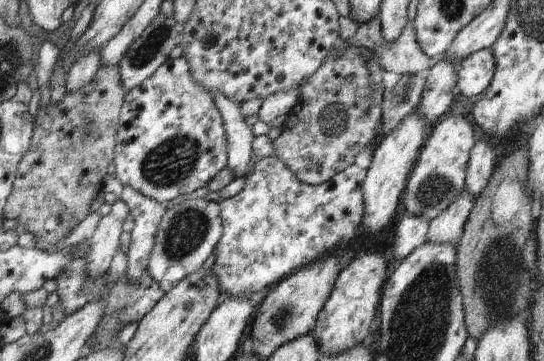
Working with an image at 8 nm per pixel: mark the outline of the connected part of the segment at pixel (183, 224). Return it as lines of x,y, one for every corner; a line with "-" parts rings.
205,198
187,200
166,210
155,234
155,243
148,261
148,274
165,293
201,269
207,257
214,253
223,231
220,211
220,203

